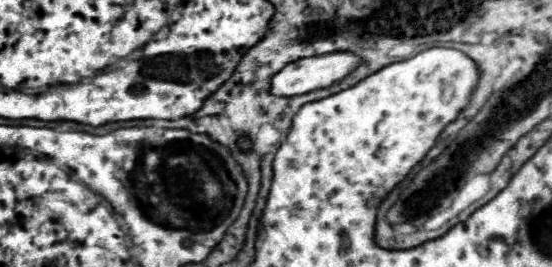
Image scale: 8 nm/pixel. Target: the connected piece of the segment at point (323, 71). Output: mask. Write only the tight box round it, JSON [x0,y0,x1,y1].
[271,51,361,97]

